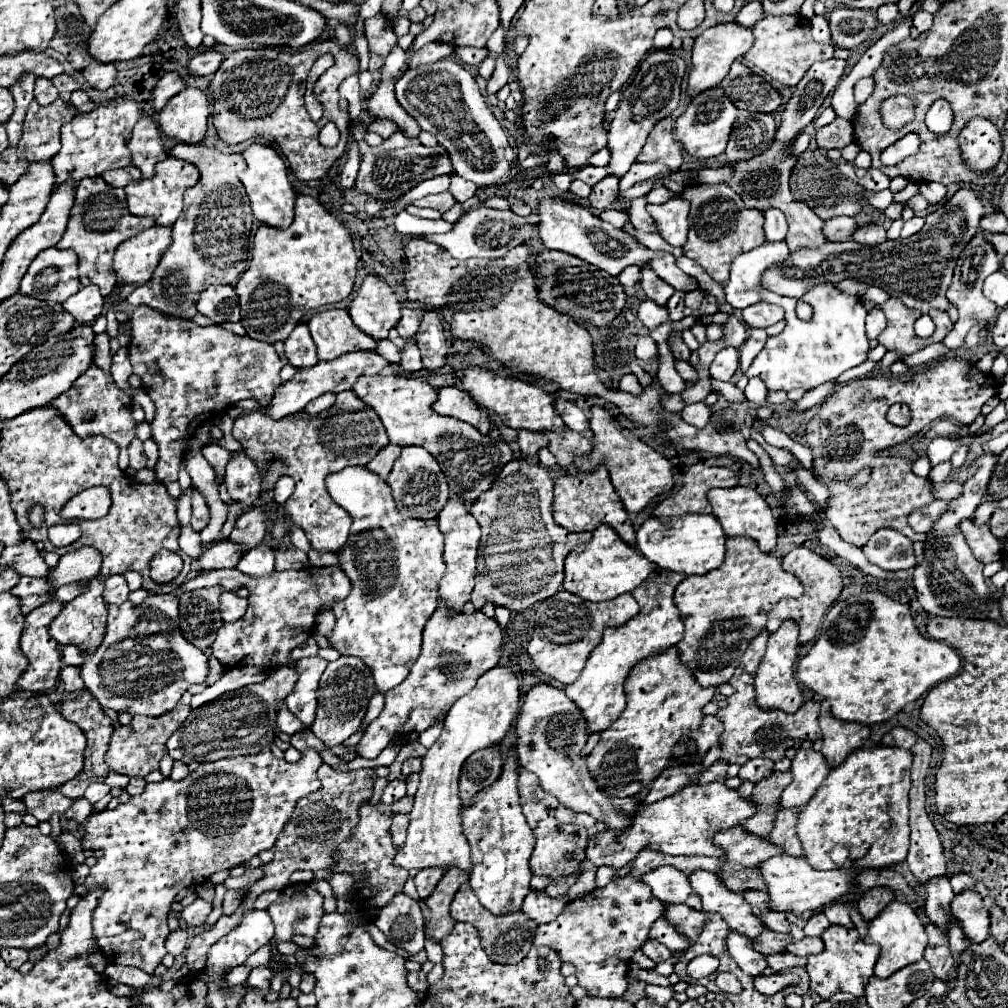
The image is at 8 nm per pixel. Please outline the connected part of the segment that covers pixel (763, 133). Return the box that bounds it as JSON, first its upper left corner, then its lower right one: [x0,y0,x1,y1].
[725,112,775,162]

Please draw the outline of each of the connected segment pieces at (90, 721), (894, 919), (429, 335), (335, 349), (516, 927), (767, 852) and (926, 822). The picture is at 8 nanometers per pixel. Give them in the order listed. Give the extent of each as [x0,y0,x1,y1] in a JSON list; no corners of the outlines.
[[57,688,115,798],[863,900,927,978],[415,310,447,370],[307,308,377,360],[451,884,537,964],[713,826,783,892],[907,738,945,882]]

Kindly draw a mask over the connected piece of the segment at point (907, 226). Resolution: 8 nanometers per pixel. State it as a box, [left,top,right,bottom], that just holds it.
[901,216,923,238]

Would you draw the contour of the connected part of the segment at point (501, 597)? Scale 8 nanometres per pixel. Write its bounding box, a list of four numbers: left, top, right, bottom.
[471,578,529,612]

